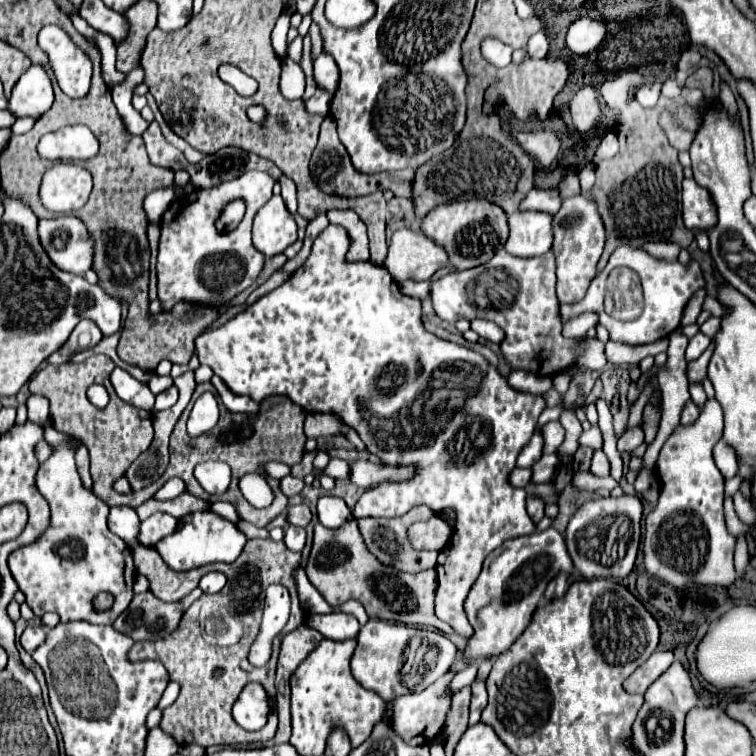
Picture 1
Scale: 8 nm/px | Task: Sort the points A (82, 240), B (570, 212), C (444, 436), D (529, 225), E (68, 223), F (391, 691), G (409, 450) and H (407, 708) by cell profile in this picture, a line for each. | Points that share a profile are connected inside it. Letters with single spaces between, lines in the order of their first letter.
A E
B
C G
D
F
H

